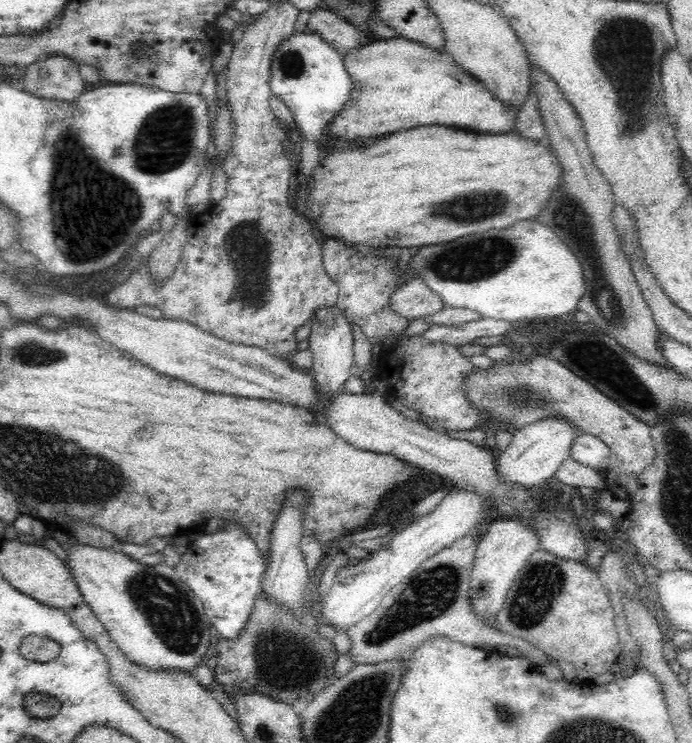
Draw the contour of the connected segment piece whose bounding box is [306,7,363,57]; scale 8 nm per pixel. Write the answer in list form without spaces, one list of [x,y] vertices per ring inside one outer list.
[[[323,7],[310,10],[306,30],[318,33],[341,57],[363,44],[360,42],[360,32],[352,23],[338,18],[337,14]]]

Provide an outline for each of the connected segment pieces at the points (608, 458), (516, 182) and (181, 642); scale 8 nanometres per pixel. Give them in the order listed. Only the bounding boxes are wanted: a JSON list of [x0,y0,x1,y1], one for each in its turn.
[[569,434,612,471],[289,125,560,247],[66,543,213,673]]

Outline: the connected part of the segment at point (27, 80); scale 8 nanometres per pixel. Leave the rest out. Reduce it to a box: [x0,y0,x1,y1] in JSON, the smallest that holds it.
[22,55,85,101]

